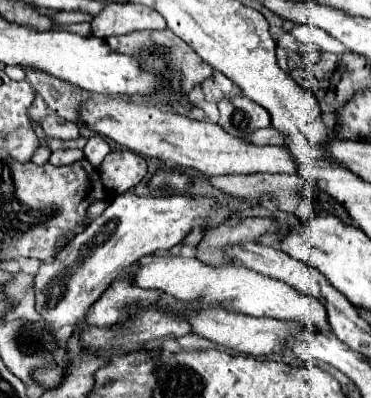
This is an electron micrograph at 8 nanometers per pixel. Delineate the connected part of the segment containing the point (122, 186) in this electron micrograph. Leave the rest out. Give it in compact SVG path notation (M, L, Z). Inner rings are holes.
M112 151L100 165L100 177L104 187L112 193L126 193L138 185L146 175L146 159L132 151Z

